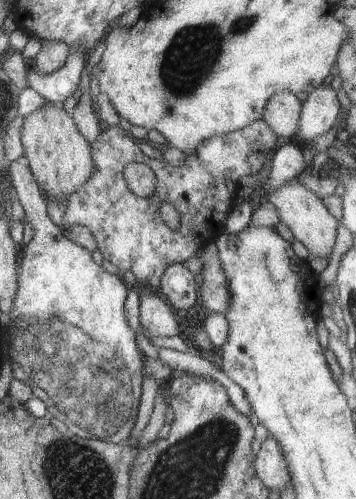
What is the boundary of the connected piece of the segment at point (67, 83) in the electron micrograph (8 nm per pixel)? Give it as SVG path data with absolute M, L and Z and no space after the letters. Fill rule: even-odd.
M75 48L73 52L68 54L63 66L59 70L55 70L55 72L43 75L31 68L27 71L25 70L25 80L27 80L25 88L31 88L33 92L37 92L46 102L61 106L61 102L65 98L77 96L79 74L81 74L84 65L87 65L87 63L83 48L81 50Z

